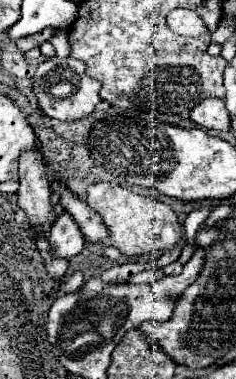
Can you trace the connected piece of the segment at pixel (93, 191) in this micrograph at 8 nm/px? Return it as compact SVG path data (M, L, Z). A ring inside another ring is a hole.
M110 182L90 184L86 194L88 194L86 204L106 224L112 246L118 248L128 258L136 258L136 256L142 256L152 250L170 250L182 238L182 226L178 222L178 216L172 210L172 206L168 206L164 202L134 194L120 186L112 186Z

